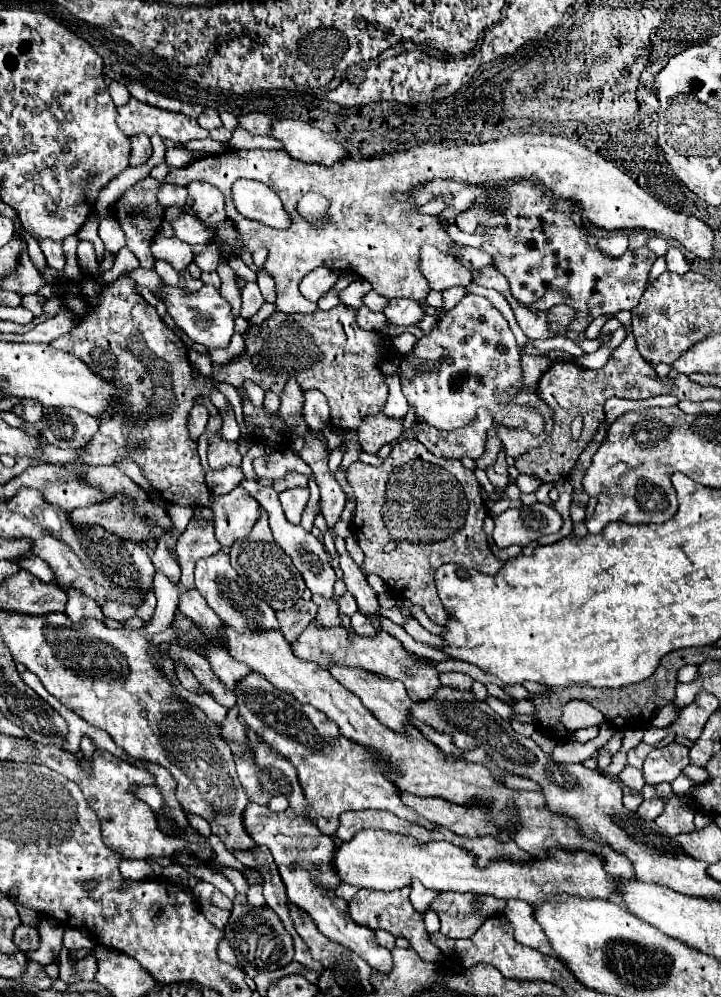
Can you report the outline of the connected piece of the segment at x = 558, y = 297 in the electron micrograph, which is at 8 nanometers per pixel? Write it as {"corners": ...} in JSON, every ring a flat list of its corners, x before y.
{"corners":[[547,291,547,295,543,299,539,299,539,303,535,303,535,307,529,307,529,309,531,311,547,311,559,303,563,303,563,293,561,291]]}

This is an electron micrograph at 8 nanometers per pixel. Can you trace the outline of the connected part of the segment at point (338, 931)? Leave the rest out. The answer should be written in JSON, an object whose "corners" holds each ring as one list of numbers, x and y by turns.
{"corners":[[301,785,293,787,293,795,289,797,289,803,291,803,293,811,287,809,283,813,269,811,267,807,245,807,245,813,243,813,245,831,253,837,253,841,257,845,269,847,269,851,275,857,275,865,279,867,279,875,287,889,289,901,293,901,295,905,305,909,313,917,315,925,319,927,319,931,323,935,327,935,329,939,355,951,363,961,369,963,371,969,389,973,393,967,391,951,381,947,375,941,375,931,371,931,369,927,357,925,355,921,351,923,349,909,347,909,349,903,335,895,335,889,341,885,341,879,331,861,335,857,335,849,337,849,335,841,329,835,323,835,315,827,313,821,307,821,307,819,303,819,303,823,295,821,295,809,307,811,307,807,309,807,309,801,305,799]]}

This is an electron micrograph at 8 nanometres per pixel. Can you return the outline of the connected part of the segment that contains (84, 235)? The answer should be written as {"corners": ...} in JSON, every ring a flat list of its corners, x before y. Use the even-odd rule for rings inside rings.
{"corners":[[97,217,97,219,93,219,91,223,83,225,83,227,81,227,81,231,77,233,77,237,79,237,79,241,88,240,94,244,96,257,98,262,100,262,104,258,105,249,104,244,98,235,98,227,99,227,99,217]]}

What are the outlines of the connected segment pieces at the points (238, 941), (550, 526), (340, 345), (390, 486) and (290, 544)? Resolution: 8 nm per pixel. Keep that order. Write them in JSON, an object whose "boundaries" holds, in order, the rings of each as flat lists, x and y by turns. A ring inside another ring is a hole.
{"boundaries":[[[237,893,233,899,233,911,225,927,225,937,235,949,237,961,249,977,255,977,259,971,275,971,293,961,293,937,283,927,281,919,269,907,253,907,247,903,247,897]],[[543,503,523,505,521,509,507,509,493,517,493,541,499,549,509,545,527,547,543,535,557,533,563,525,561,515]],[[337,305,311,315,271,315,263,321,259,337,245,333,247,351,237,361,215,371,215,379,243,387,243,381,257,383,263,391,281,395,289,377,295,377,303,391,319,389,331,407,331,425,341,431,355,431,365,415,375,415,387,401,387,385,379,369,387,359,387,339,377,331,363,331,355,323,355,309]],[[403,439,393,445,389,457,381,465,373,467,357,461,347,469,347,477,357,497,357,511,351,529,355,529,355,539,365,553,363,573,379,575,395,599,407,599,421,605,435,623,443,625,447,621,447,613,433,583,437,567,443,563,455,563,463,567,459,572,461,577,467,575,465,569,477,569,479,573,495,575,503,567,503,561,499,561,487,547,487,537,483,531,483,519,487,517,487,511,481,499,477,477,461,463,431,455,417,439],[389,541,397,543,397,549,391,553,383,551]],[[244,479,240,485,248,491,248,493,254,497,258,503,266,510,268,514,269,527,271,527,271,533,275,537,275,541,281,545,281,549,293,559,295,567,299,569,301,577,305,579,307,587,311,589,311,593,319,593,323,595,325,599,333,599,335,593,333,593,333,585,335,585,335,571,331,567,331,557,325,549,325,545,309,531,305,531,301,525,295,525,285,519,283,515,283,509,281,509,281,503,277,499,277,491,273,491,271,487,263,486,259,481,255,479]]]}

